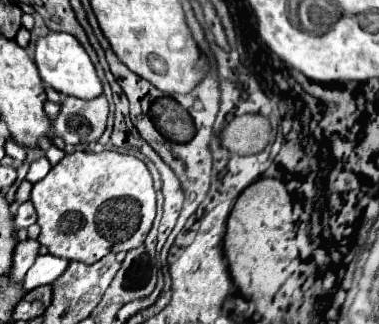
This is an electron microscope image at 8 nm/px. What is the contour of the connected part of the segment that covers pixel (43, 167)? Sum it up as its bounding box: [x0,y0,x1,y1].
[27,155,51,183]

